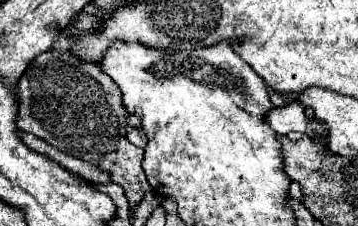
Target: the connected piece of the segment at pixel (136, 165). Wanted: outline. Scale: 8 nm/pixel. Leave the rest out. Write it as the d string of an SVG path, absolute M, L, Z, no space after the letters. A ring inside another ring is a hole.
M48 50L34 58L18 82L18 128L30 132L50 146L72 154L112 174L134 208L150 184L142 170L144 150L126 138L126 110L114 80L96 64L80 60L72 52Z

